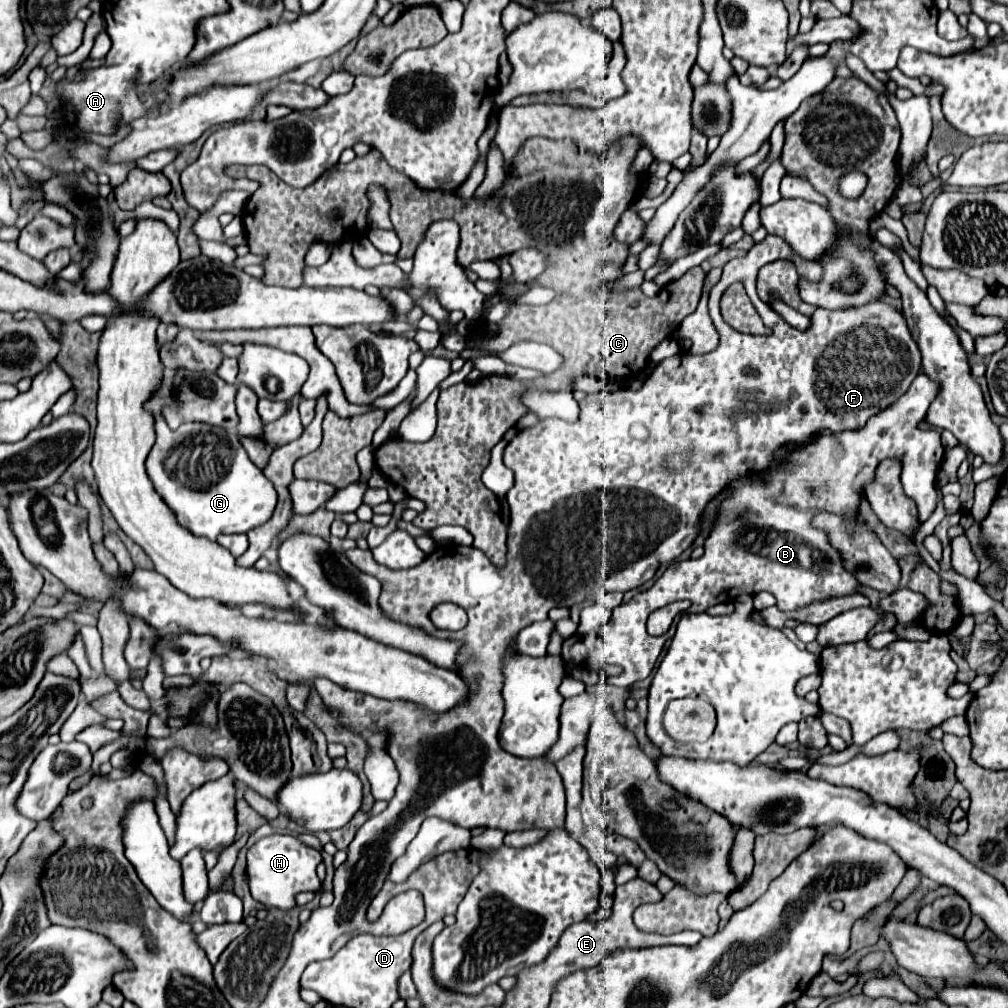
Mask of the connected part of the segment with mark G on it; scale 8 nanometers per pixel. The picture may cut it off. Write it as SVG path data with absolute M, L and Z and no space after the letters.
M164 379L160 389L156 391L156 395L146 403L146 407L152 411L156 423L156 443L146 459L146 469L148 475L154 483L154 489L166 499L168 507L176 513L178 523L188 531L192 531L194 535L200 537L208 537L214 539L218 535L232 535L232 533L246 533L252 527L258 527L260 523L268 521L274 507L276 507L276 491L272 487L272 483L266 479L266 475L262 473L260 467L256 467L248 453L244 451L244 447L238 441L236 433L228 433L226 429L220 427L210 427L210 425L202 425L202 423L186 423L182 427L178 427L176 431L170 431L170 427L164 423L164 419L160 417L160 407L172 401L172 385L174 379Z

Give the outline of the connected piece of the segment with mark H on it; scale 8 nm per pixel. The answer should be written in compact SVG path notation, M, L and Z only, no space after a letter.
M268 835L256 841L248 849L248 867L246 877L252 897L268 909L290 911L296 907L296 893L300 891L318 891L320 879L316 875L316 865L322 861L322 855L300 843L294 835Z

